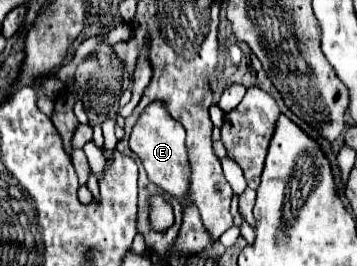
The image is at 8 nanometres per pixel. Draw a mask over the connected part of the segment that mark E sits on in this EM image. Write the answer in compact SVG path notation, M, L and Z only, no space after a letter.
M162 102L150 104L130 134L130 150L140 158L150 182L160 186L166 194L180 198L182 202L186 198L188 178L190 178L190 166L188 166L184 140L186 140L184 128L168 114Z

